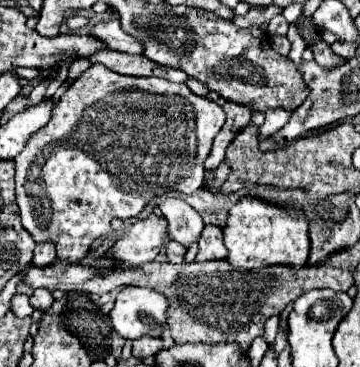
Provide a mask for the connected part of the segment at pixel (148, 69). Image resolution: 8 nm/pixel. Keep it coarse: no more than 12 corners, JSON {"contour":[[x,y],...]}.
{"contour":[[98,50],[90,64],[126,76],[164,76],[170,82],[186,82],[188,74],[170,72],[144,56]]}

